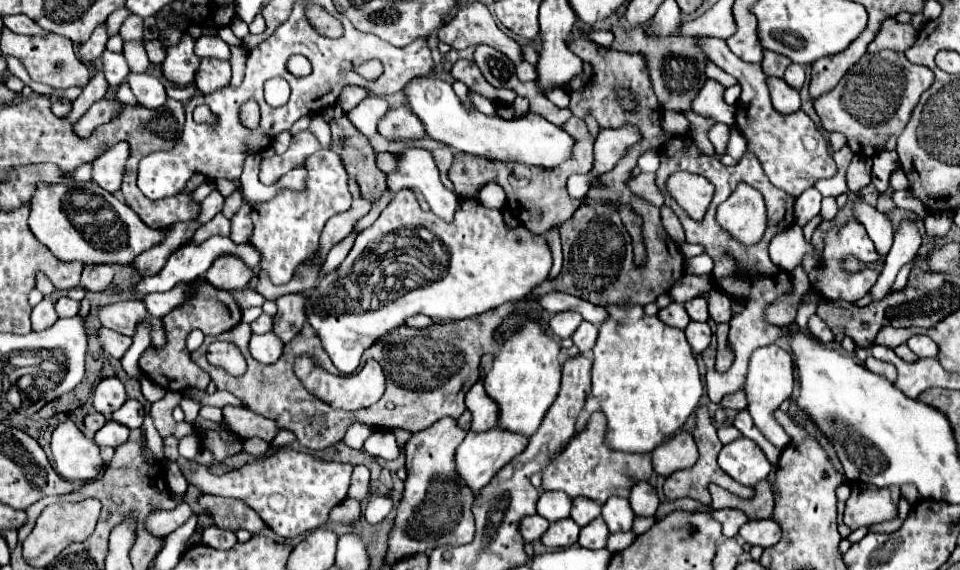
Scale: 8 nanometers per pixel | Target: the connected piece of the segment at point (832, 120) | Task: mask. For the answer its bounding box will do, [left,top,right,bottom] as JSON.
[815,51,933,157]

